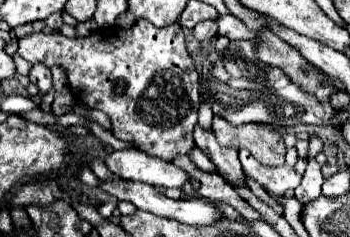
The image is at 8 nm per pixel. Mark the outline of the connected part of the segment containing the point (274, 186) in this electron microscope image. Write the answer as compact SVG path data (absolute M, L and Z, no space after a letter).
M239 149L239 163L245 167L245 173L259 181L271 195L283 195L287 189L295 189L301 183L301 175L293 167L261 165L247 149Z

